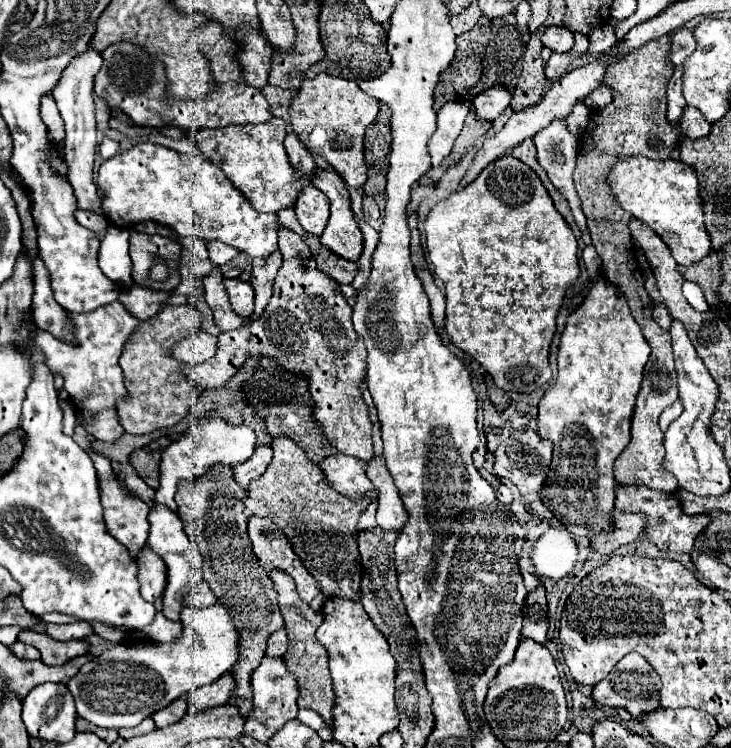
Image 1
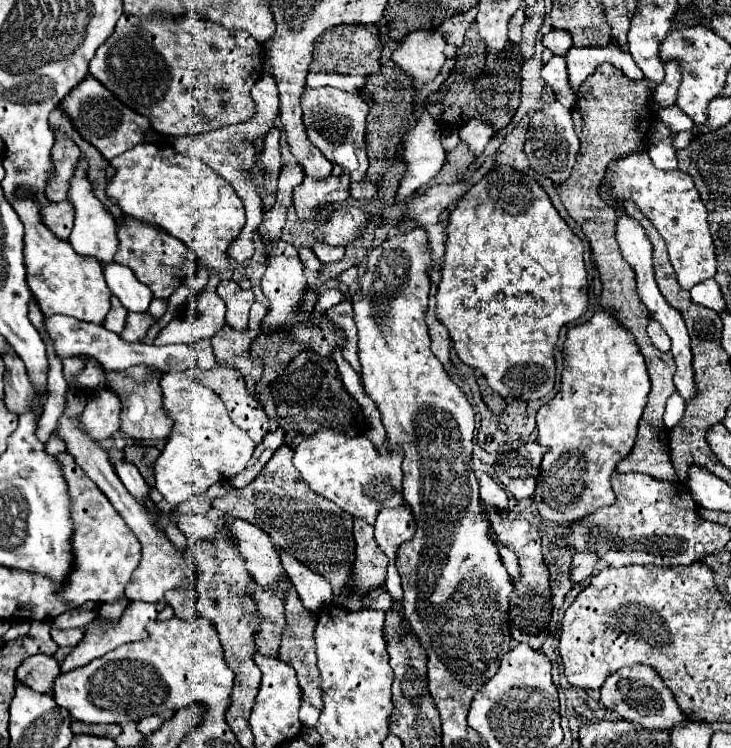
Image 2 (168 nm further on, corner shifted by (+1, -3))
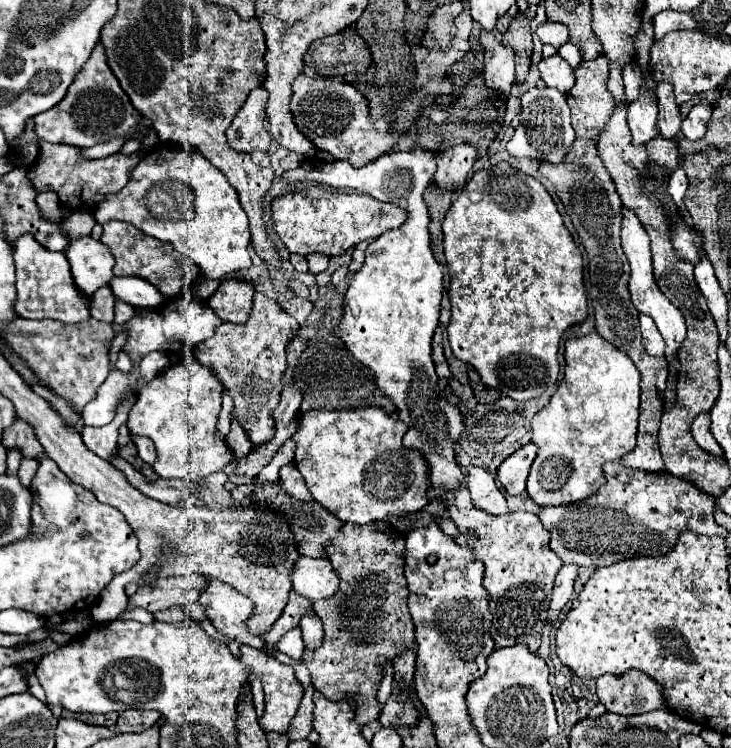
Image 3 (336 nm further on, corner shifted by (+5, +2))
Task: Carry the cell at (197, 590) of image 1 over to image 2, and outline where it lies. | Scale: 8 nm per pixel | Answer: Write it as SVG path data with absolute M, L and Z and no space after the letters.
M171 589L165 593L165 601L175 609L175 617L181 617L181 619L197 619L197 609L195 609L195 603L189 599L187 595L187 589Z

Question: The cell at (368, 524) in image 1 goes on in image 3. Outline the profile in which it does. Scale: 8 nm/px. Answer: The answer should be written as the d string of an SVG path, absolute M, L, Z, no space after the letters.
M369 522L365 526L357 524L343 524L339 530L339 536L333 538L333 542L325 544L325 552L329 556L329 562L337 570L341 584L333 598L317 600L313 604L315 614L323 620L323 642L319 648L303 652L303 664L309 668L313 686L317 692L321 692L325 698L333 702L349 702L355 710L355 718L361 726L373 722L381 714L381 704L377 700L377 690L383 680L383 666L385 662L397 658L405 650L413 648L415 642L415 628L411 614L407 610L407 582L403 576L405 566L405 534L395 530L389 522Z

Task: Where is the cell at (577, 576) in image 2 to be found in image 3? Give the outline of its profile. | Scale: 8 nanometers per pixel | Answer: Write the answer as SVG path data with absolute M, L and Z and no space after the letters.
M563 564L563 568L559 570L557 578L555 578L555 586L553 586L553 598L549 604L549 616L547 622L555 622L563 610L563 606L569 602L571 594L573 594L573 582L577 576L577 566L573 564Z

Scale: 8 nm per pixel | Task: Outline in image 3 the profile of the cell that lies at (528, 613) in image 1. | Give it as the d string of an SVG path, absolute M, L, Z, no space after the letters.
M465 486L455 488L453 500L447 500L445 508L459 530L455 542L459 546L471 546L475 552L473 558L485 564L483 586L489 592L489 610L493 614L489 632L495 640L495 648L525 644L531 652L537 652L549 610L549 594L563 566L561 558L549 548L549 530L545 530L537 514L531 512L491 516L477 510Z

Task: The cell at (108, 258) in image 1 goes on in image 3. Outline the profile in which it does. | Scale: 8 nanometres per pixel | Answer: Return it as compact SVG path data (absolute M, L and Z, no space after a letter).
M113 278L111 290L115 298L129 302L135 308L157 308L163 304L165 296L159 294L159 290L151 284L145 282L143 278Z

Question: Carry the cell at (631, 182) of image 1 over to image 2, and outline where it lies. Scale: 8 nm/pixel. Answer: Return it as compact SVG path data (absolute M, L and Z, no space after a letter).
M635 153L609 163L605 179L601 181L599 195L603 201L615 199L617 203L633 201L637 209L655 225L669 249L669 261L677 273L677 281L683 289L711 279L715 275L715 253L707 225L705 207L693 185L693 179L683 171L661 171L653 165L647 153Z

